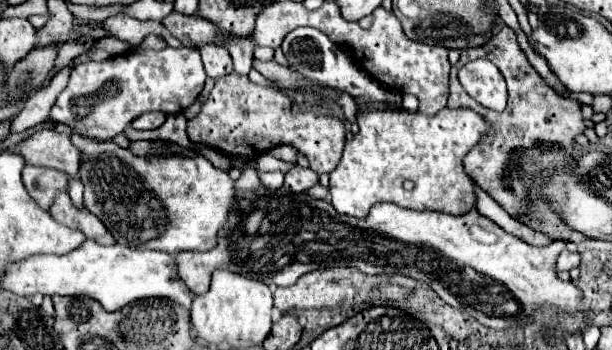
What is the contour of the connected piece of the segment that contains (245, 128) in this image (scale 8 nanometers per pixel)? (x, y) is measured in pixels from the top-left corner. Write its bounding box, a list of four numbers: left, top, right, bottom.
[187,73,345,173]

